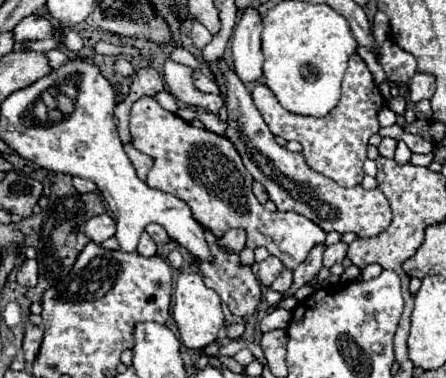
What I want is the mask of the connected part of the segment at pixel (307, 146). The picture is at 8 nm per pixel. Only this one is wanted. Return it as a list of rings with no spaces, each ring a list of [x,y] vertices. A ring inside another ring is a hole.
[[[354,53],[348,61],[348,69],[342,83],[342,99],[326,117],[318,119],[290,113],[276,101],[274,93],[266,85],[256,85],[252,91],[252,99],[274,135],[284,137],[286,141],[294,139],[302,145],[304,159],[310,169],[334,179],[342,187],[356,187],[362,183],[362,163],[366,159],[368,139],[380,129],[378,111],[384,107],[384,97],[378,85],[374,83],[364,59],[358,53]]]

